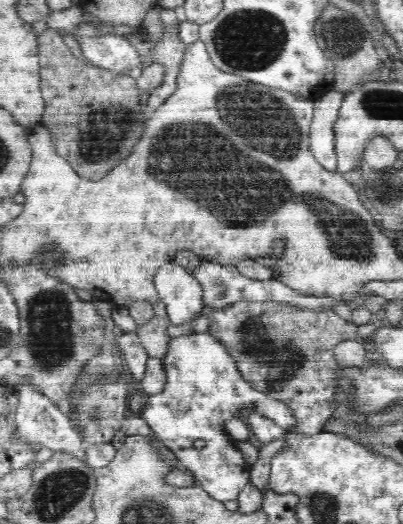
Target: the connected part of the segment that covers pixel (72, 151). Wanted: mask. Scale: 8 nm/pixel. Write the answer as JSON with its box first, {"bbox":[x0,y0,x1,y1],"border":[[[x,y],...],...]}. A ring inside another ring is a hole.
{"bbox":[39,29,151,180],"border":[[[47,29],[39,35],[40,92],[44,101],[42,124],[50,131],[56,152],[80,175],[90,180],[98,180],[119,163],[125,162],[139,141],[145,135],[151,112],[148,104],[141,101],[141,88],[137,80],[127,75],[116,75],[107,69],[84,64],[72,55],[63,37],[56,31]]]}

